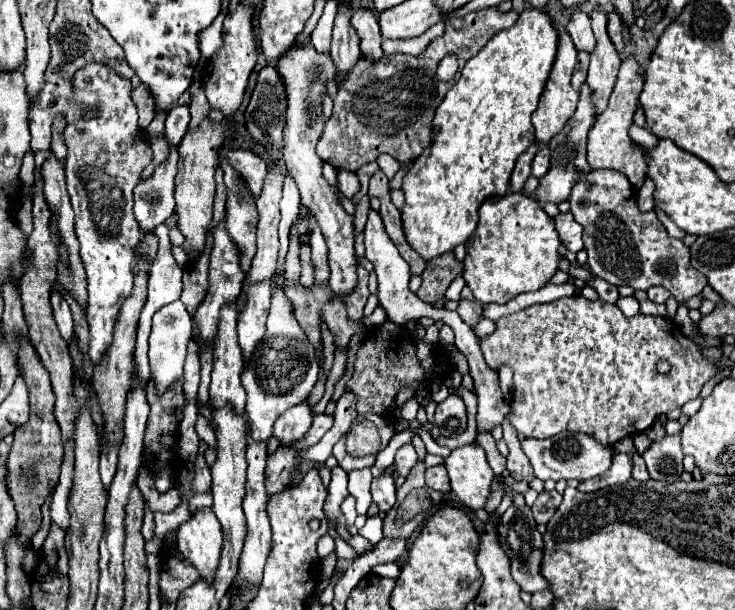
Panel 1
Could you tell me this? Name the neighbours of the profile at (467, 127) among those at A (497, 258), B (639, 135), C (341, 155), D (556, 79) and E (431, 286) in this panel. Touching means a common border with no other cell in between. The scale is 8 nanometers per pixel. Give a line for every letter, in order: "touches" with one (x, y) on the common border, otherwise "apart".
A: touches (478, 213)
B: apart
C: touches (457, 81)
D: touches (546, 81)
E: touches (439, 254)

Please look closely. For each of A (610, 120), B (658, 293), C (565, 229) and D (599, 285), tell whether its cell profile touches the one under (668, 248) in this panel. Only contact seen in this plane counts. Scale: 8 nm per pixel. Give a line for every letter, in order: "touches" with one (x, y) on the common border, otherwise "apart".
A: touches (618, 171)
B: touches (662, 286)
C: touches (581, 225)
D: touches (606, 281)

